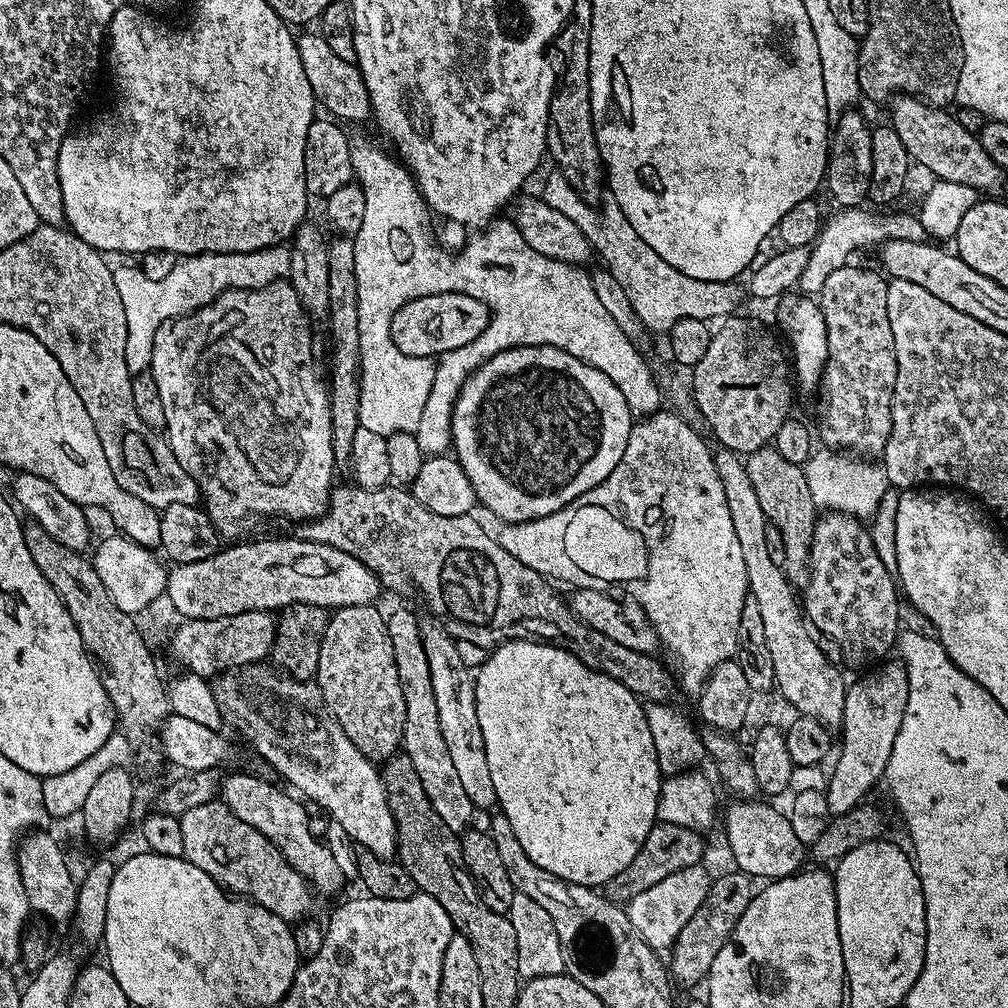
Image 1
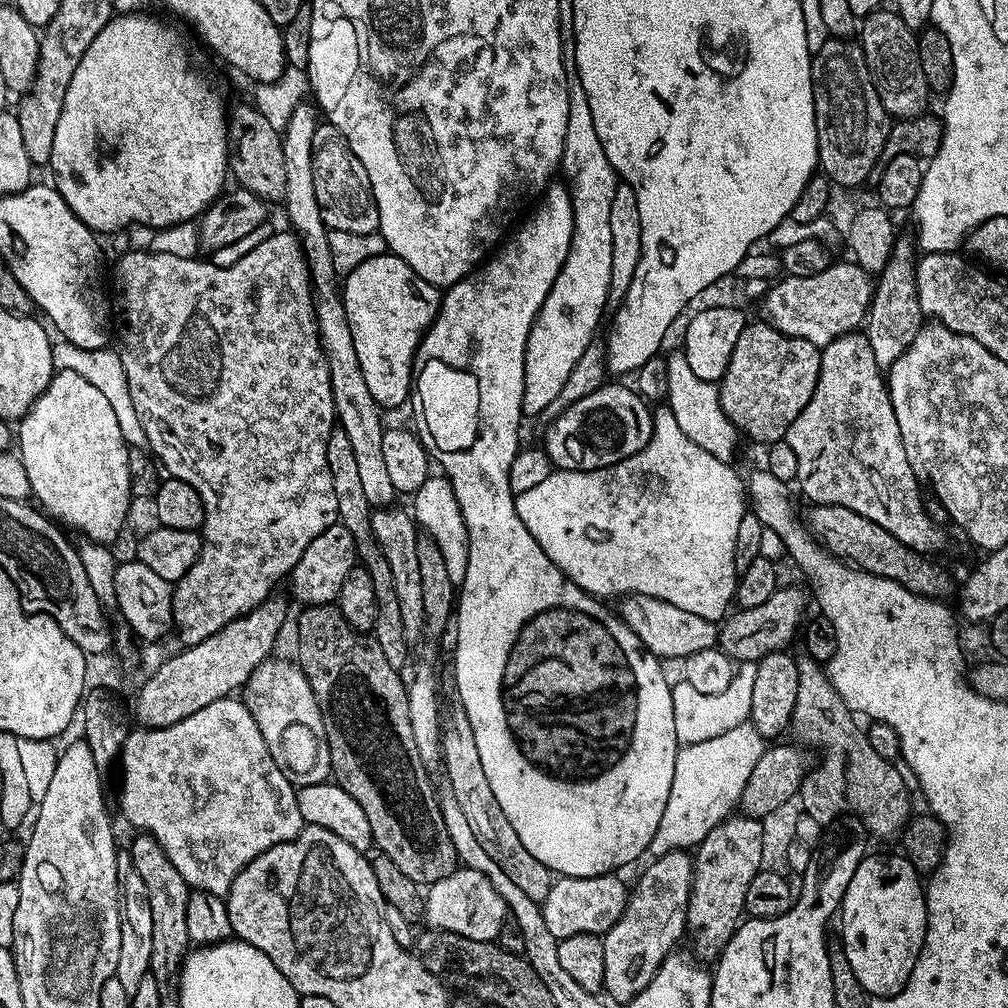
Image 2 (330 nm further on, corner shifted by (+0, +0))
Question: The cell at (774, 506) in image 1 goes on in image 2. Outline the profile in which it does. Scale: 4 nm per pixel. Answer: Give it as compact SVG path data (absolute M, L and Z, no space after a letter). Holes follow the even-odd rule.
M804 654L796 665L798 698L794 702L790 732L797 736L795 739L801 745L820 748L820 765L817 768L815 765L805 776L798 793L798 804L800 800L808 815L805 817L811 823L827 826L849 816L858 820L869 833L895 837L903 832L913 811L905 773L900 773L893 761L882 758L882 754L870 746L867 735L856 725L857 717L842 702L827 671L819 663Z

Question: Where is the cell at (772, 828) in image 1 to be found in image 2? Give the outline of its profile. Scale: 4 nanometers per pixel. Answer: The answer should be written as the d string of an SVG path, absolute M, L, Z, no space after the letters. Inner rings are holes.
M903 854L865 855L838 911L844 953L869 997L897 996L918 962L928 929L928 902L921 873Z

